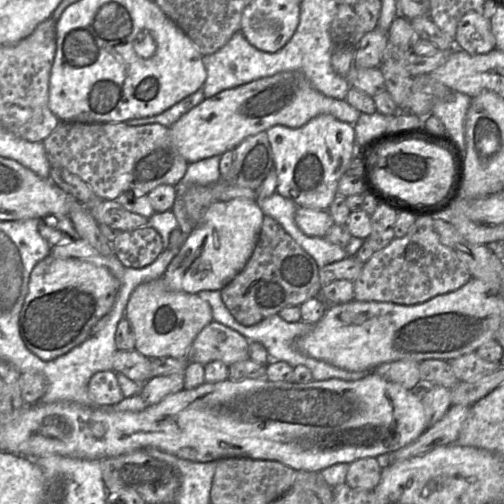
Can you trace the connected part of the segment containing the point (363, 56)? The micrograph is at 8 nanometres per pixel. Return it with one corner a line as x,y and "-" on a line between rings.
378,27
366,33
358,42
354,66
356,68
379,67
381,55
389,42
387,31
380,30

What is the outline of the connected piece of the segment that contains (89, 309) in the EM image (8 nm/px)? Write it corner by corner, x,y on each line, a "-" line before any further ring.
47,255
29,277
28,293
19,318
24,344
44,361
66,354
87,340
94,325
111,311
121,283
122,278
115,277
104,267
77,258

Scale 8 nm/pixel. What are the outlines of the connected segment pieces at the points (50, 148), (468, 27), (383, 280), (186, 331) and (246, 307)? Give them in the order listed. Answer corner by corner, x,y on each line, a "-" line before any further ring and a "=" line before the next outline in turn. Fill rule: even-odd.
60,122
43,141
51,166
62,167
86,182
102,200
116,200
121,193
133,190
138,194
148,194
161,184
175,186
185,175
188,162
178,152
168,127
153,123
129,126
118,123
=
476,11
464,14
457,25
455,47
470,54
483,54
496,49
490,19
=
444,212
417,215
416,221
405,236
394,237
386,247
374,252
353,281
355,300
419,304
437,295
454,291
472,278
469,269
457,254
441,243
433,228
436,217
443,218
=
161,278
140,284
132,292
125,309
135,335
135,350
150,358
186,358
188,350
200,331
213,321
208,302
194,293
167,289
=
264,215
251,257
243,270
221,292
227,309
241,324
250,326
288,306
300,306
321,294
319,266
274,218

